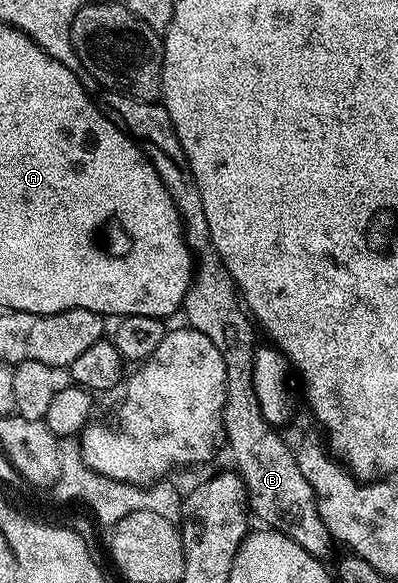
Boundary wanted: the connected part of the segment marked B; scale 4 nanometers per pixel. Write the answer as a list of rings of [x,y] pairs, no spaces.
[[[101,91],[96,94],[95,100],[98,107],[103,111],[103,115],[107,115],[107,119],[111,119],[111,123],[115,123],[115,127],[119,127],[124,131],[129,138],[131,138],[134,143],[138,145],[139,148],[143,151],[143,155],[148,161],[150,161],[155,167],[155,171],[159,175],[159,179],[163,179],[163,187],[167,187],[167,191],[171,195],[171,199],[175,203],[175,207],[181,215],[181,226],[185,228],[185,241],[189,245],[189,250],[193,253],[195,258],[195,268],[193,271],[193,281],[189,284],[189,290],[185,296],[185,303],[183,306],[183,314],[187,320],[188,328],[199,331],[203,335],[207,335],[207,339],[211,339],[211,343],[215,343],[215,347],[219,350],[219,355],[223,359],[225,364],[225,403],[221,407],[221,424],[223,426],[223,441],[227,446],[229,444],[229,449],[233,452],[233,461],[235,464],[236,472],[241,475],[241,482],[245,485],[245,495],[247,498],[247,509],[254,518],[257,517],[261,520],[261,523],[264,523],[268,528],[275,529],[279,533],[286,533],[291,539],[295,539],[295,543],[299,543],[299,547],[303,547],[309,554],[313,557],[320,557],[322,559],[328,558],[329,545],[331,546],[331,538],[327,527],[323,523],[323,519],[319,515],[319,507],[317,506],[317,500],[315,495],[311,491],[311,483],[307,483],[307,479],[303,479],[303,471],[299,471],[299,463],[297,462],[296,452],[280,437],[278,430],[274,426],[267,423],[267,419],[263,419],[263,413],[259,407],[259,395],[255,395],[255,383],[253,382],[253,357],[257,354],[258,344],[253,343],[253,329],[255,333],[255,325],[251,320],[250,314],[246,312],[243,308],[242,302],[239,300],[239,294],[237,292],[237,285],[231,279],[231,275],[227,271],[227,267],[219,259],[219,255],[215,251],[215,247],[211,243],[209,238],[209,228],[207,227],[207,215],[203,211],[203,195],[199,195],[199,183],[195,183],[195,175],[191,171],[191,163],[187,163],[187,151],[183,151],[183,143],[179,143],[179,135],[175,135],[175,127],[171,123],[171,115],[167,115],[164,104],[155,102],[155,101],[140,101],[135,99],[131,95],[126,93],[114,93],[112,91]]]

